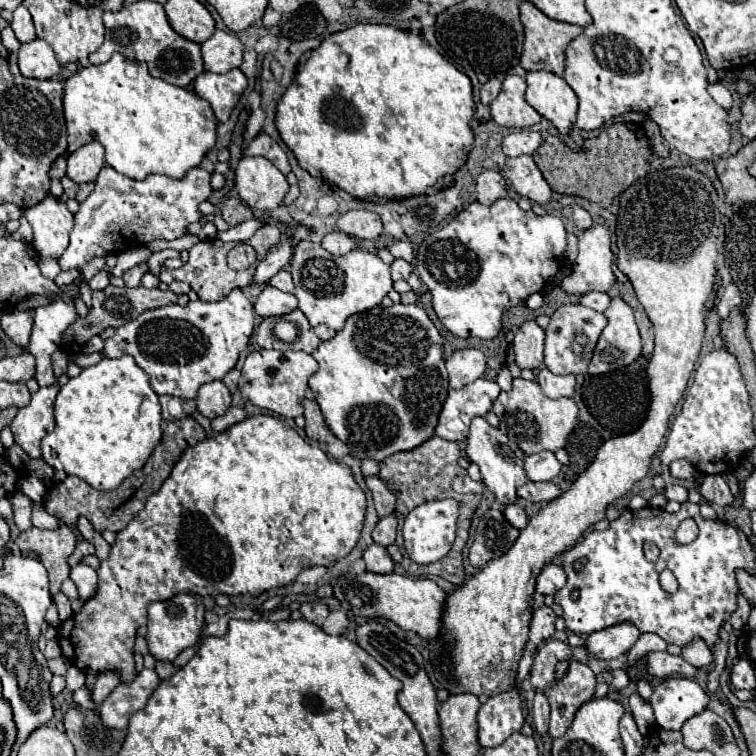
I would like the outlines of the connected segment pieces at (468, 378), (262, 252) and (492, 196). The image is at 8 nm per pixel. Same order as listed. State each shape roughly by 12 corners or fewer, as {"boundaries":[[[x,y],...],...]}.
{"boundaries":[[[454,351],[446,361],[450,389],[480,379],[486,357]],[[264,225],[246,243],[256,249],[256,265],[280,243],[276,225]],[[482,171],[476,179],[476,201],[492,205],[508,195],[498,171]]]}

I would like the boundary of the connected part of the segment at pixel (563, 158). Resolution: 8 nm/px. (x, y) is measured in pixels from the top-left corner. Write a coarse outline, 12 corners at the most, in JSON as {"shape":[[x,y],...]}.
{"shape":[[612,123],[574,153],[532,155],[552,191],[608,207],[648,173],[650,147]]}

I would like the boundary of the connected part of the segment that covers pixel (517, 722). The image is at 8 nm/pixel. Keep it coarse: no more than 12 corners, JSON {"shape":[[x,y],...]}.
{"shape":[[516,689],[478,711],[482,747],[502,745],[524,723]]}

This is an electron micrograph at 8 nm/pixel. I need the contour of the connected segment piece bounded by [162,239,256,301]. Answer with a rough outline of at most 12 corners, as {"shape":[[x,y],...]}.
{"shape":[[200,241],[180,269],[162,281],[188,283],[202,301],[220,301],[232,289],[252,285],[256,265],[238,273],[226,255],[236,245]]}

